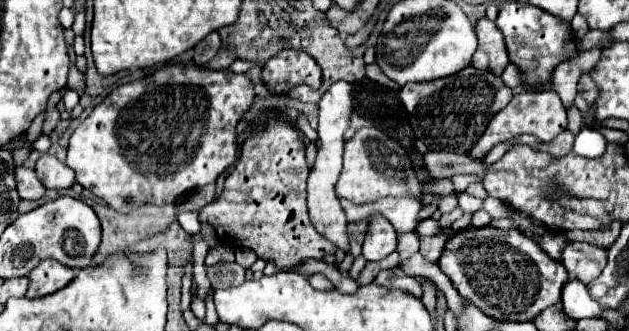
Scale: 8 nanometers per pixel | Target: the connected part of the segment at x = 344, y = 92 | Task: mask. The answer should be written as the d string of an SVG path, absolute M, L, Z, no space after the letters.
M335 82L329 92L319 102L319 154L315 160L315 168L309 172L307 180L307 202L309 202L309 216L313 226L319 234L323 234L327 240L331 240L337 248L345 250L349 248L347 240L347 216L341 208L339 196L335 196L335 184L341 172L341 158L343 158L343 134L349 128L349 120L353 114L353 102L355 102L355 90L349 82Z

